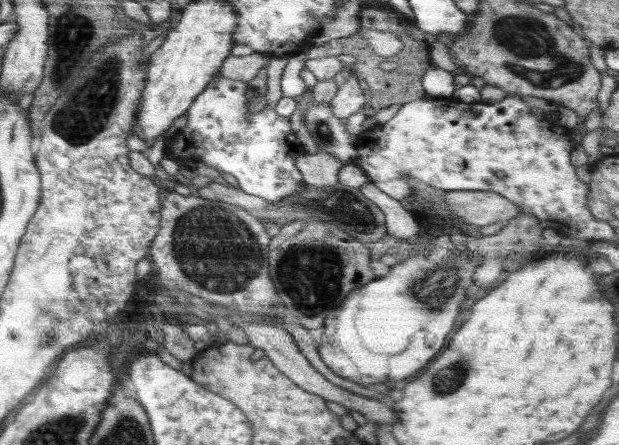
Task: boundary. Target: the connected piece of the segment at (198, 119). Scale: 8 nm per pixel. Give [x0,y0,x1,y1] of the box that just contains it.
[165,72,307,204]

